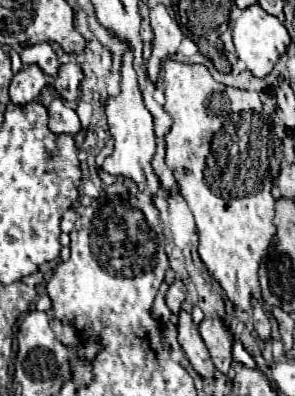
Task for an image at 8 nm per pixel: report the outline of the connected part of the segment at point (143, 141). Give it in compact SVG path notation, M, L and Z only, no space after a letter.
M130 47L122 55L120 93L114 95L114 97L108 97L104 107L106 107L106 115L108 115L108 127L110 127L110 133L114 137L114 153L110 157L106 157L102 169L108 171L110 175L130 177L132 181L136 181L136 185L142 191L154 195L160 187L160 183L158 183L158 179L156 179L156 175L152 173L152 167L150 167L150 159L156 151L156 137L154 137L152 115L144 107L142 93L138 89L138 79L136 79L136 71L132 67L132 49Z

